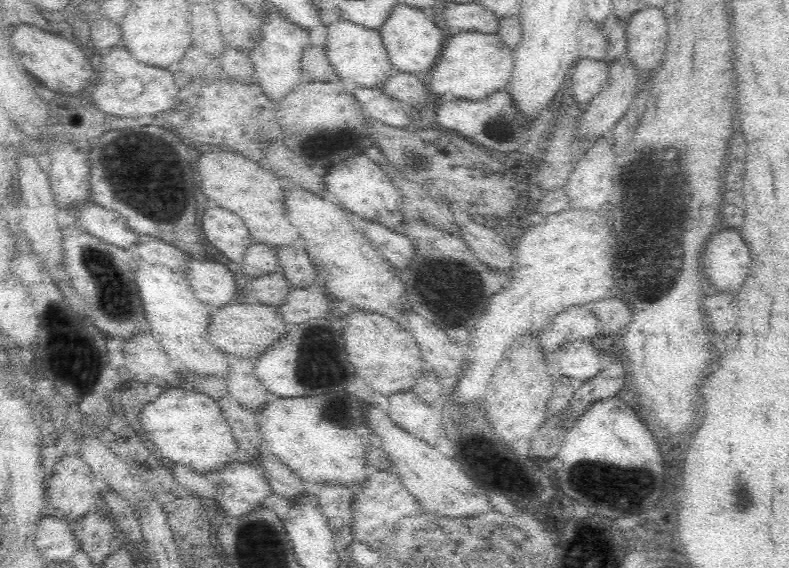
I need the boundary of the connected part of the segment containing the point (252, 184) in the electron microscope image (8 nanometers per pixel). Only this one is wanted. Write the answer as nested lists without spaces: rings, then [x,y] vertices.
[[[210,150],[198,158],[196,174],[200,180],[202,196],[216,202],[220,208],[236,212],[244,220],[252,242],[262,242],[268,246],[282,246],[290,242],[300,244],[296,230],[282,216],[282,188],[278,178],[270,170],[260,168],[248,158],[234,152]]]

